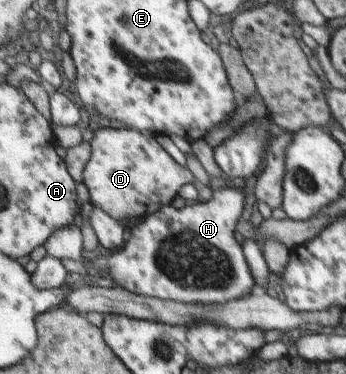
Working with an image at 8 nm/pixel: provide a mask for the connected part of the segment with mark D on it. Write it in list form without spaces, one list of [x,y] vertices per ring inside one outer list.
[[[103,128],[99,129],[95,133],[95,138],[92,140],[94,145],[94,155],[86,168],[85,182],[92,194],[92,204],[95,207],[100,207],[102,211],[105,211],[118,219],[118,221],[124,221],[126,227],[133,228],[138,223],[134,223],[134,219],[145,219],[149,215],[156,213],[161,209],[162,205],[172,204],[172,199],[176,197],[178,189],[186,183],[194,183],[196,180],[192,171],[188,169],[188,166],[178,165],[160,145],[154,137],[150,135],[144,135],[141,131],[131,129],[111,129]]]

